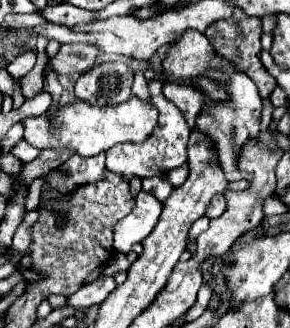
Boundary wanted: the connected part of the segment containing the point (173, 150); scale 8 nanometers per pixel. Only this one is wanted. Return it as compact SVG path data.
M150 80L148 90L150 90L150 96L152 96L152 102L160 110L160 118L158 118L158 126L156 126L154 134L142 144L124 142L124 144L112 146L108 150L108 156L106 156L106 168L126 176L128 180L132 176L140 176L140 178L162 176L164 172L186 164L188 158L187 146L190 137L190 126L188 126L186 118L182 118L182 112L172 102L166 102L166 98L162 94L162 82L160 80Z

